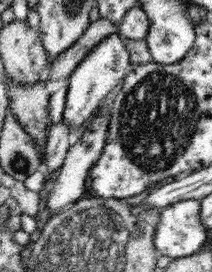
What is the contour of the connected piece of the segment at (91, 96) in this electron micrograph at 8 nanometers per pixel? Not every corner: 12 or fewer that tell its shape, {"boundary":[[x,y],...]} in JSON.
{"boundary":[[119,33],[69,76],[62,124],[72,134],[129,74]]}

